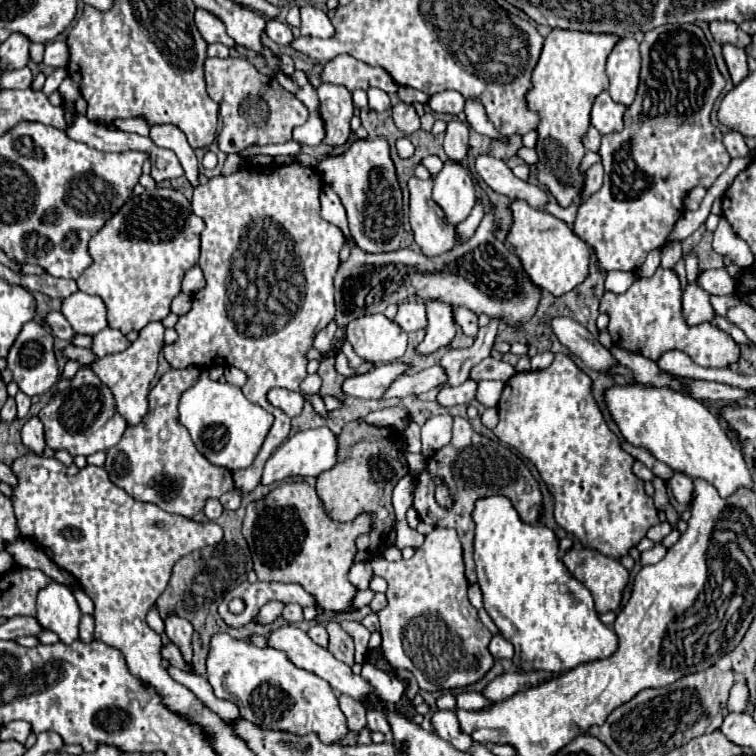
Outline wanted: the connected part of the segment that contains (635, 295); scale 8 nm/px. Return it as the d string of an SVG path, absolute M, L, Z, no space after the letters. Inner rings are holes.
M659 267L651 277L637 277L635 283L619 295L605 291L599 301L599 313L609 315L607 331L611 339L613 335L619 337L617 347L651 361L659 361L667 351L683 351L701 367L729 367L739 361L739 345L727 331L711 323L687 325L681 309L681 283L675 269Z

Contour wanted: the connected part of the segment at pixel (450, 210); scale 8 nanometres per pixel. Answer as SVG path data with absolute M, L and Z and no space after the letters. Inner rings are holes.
M447 159L441 173L435 177L433 201L445 211L447 219L457 225L467 219L475 199L475 185L467 167Z

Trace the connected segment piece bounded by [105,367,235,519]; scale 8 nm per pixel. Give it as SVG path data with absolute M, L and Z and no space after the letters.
M171 369L149 393L149 413L137 427L129 427L123 439L107 451L105 471L109 481L125 489L137 501L159 505L161 509L191 519L197 515L209 497L221 497L235 489L227 469L211 465L193 445L187 429L179 423L177 403L183 391L199 381L199 369Z

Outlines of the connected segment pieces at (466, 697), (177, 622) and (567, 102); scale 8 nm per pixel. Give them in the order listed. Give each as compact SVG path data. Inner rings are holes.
M459 693L457 695L457 705L461 709L475 711L475 709L485 709L487 705L491 705L491 701L485 699L481 693Z
M169 615L165 619L165 633L181 649L185 661L191 661L191 635L193 635L193 625L187 619L183 619L183 617Z
M553 29L545 37L545 45L539 63L533 71L533 89L527 93L527 105L537 111L541 123L537 127L537 173L541 185L559 201L561 207L569 207L579 199L585 175L579 173L579 163L585 155L581 137L589 129L589 113L595 97L607 89L605 61L619 41L619 35L611 33L583 33L571 29Z

